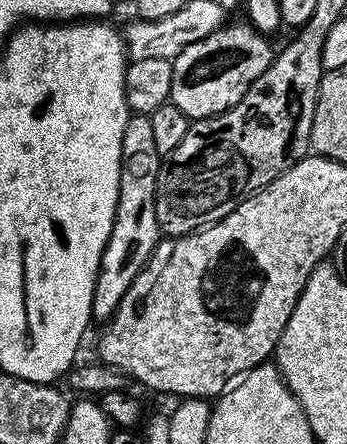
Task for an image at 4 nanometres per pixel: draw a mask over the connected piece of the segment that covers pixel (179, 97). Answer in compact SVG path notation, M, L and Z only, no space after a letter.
M226 24L220 30L203 36L203 40L195 40L195 44L187 44L183 52L172 58L171 92L169 101L179 108L190 120L210 118L216 114L227 112L249 91L249 86L263 72L267 72L273 63L274 47L269 47L270 39L258 34L252 26L232 26Z

